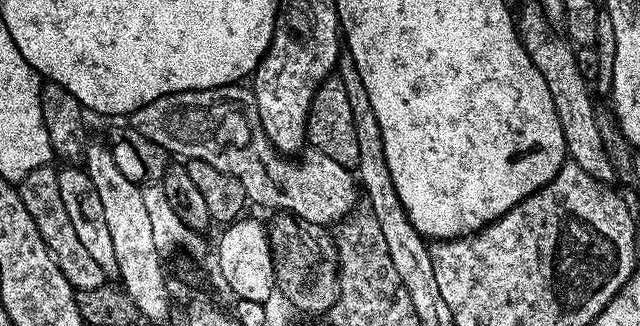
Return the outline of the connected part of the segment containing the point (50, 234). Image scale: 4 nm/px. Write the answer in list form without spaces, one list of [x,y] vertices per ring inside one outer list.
[[[52,166],[31,168],[26,178],[19,181],[20,197],[30,214],[34,218],[34,226],[38,226],[38,234],[46,242],[46,246],[52,251],[52,256],[58,262],[60,273],[70,281],[73,289],[85,292],[94,290],[106,282],[102,266],[90,258],[90,254],[82,242],[78,242],[78,234],[74,234],[74,226],[70,222],[70,214],[66,214],[66,206],[62,206],[62,190],[58,190],[57,169]]]

